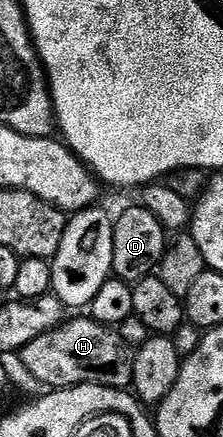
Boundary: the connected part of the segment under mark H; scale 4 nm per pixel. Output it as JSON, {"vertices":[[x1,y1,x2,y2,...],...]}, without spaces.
{"vertices":[[90,317,70,319,37,337,37,341,29,341,29,345,21,352,24,369,37,382,44,383,47,389,82,383,130,388,135,357,133,348,120,337,118,330,106,327,104,323]]}

